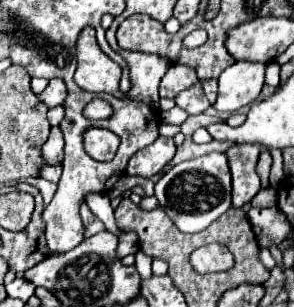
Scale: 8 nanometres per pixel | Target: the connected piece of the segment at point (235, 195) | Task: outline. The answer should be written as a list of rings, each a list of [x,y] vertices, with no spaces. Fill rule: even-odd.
[[[236,143],[226,151],[232,171],[232,207],[242,207],[260,191],[260,177],[256,175],[256,161],[260,145]]]

